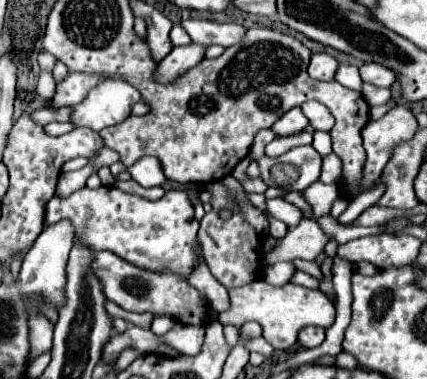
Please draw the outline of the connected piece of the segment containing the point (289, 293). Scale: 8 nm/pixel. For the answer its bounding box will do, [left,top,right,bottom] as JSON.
[219,278,334,350]

